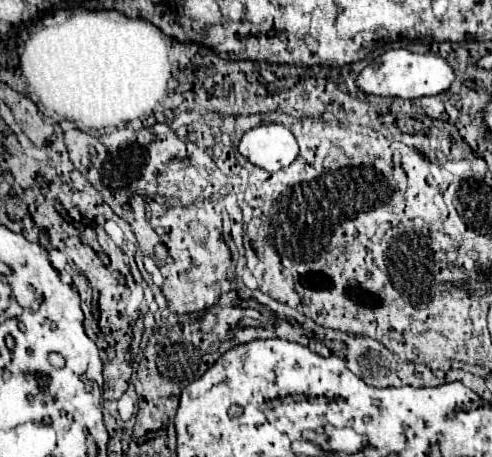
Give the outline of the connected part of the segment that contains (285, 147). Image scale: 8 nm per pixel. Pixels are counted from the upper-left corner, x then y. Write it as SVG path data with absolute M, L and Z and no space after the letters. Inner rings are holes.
M264 123L242 135L238 151L254 165L266 171L278 171L296 159L298 143L282 123Z

